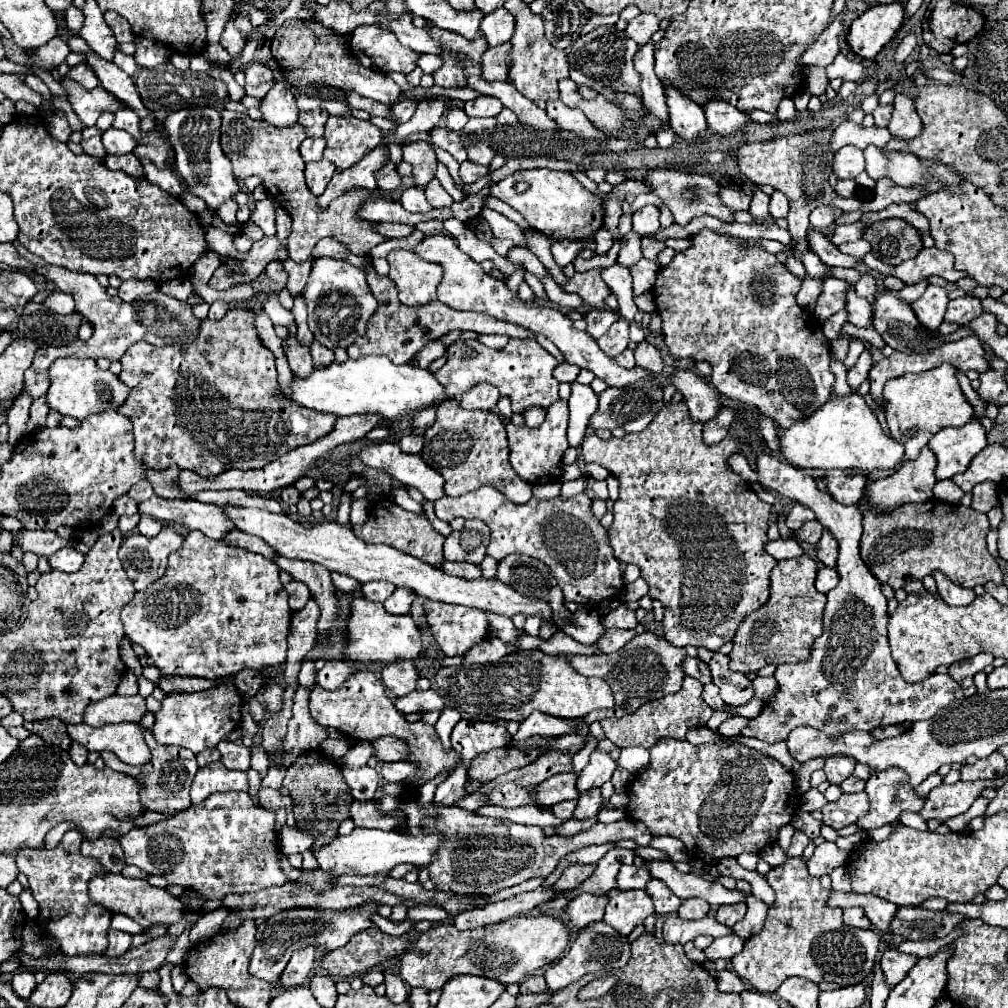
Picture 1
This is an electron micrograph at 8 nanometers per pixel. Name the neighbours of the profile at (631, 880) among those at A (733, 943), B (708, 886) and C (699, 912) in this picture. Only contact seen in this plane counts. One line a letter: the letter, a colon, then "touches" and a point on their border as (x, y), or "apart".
A: apart
B: touches (649, 870)
C: apart

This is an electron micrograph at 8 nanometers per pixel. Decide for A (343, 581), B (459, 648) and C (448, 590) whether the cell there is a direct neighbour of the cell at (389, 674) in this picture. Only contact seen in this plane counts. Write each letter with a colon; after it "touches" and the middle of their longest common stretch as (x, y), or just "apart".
A: apart
B: apart
C: apart

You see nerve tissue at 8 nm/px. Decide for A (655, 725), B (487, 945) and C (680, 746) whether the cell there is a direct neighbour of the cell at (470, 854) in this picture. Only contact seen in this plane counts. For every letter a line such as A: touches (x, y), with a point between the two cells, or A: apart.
A: apart
B: apart
C: touches (643, 823)

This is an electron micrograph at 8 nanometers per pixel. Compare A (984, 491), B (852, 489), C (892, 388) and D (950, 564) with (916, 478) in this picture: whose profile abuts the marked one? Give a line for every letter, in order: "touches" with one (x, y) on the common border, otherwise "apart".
A: apart
B: touches (861, 494)
C: touches (918, 455)
D: touches (897, 508)

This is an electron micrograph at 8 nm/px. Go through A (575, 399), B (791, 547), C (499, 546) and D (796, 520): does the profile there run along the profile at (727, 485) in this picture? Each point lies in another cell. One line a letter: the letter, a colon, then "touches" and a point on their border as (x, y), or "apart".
A: touches (584, 439)
B: touches (768, 553)
C: touches (612, 549)
D: apart

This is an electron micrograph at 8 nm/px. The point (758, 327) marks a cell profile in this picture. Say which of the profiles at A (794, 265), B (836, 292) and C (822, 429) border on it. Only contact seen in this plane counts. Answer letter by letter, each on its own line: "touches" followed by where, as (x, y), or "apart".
A: touches (792, 273)
B: touches (817, 316)
C: touches (806, 415)

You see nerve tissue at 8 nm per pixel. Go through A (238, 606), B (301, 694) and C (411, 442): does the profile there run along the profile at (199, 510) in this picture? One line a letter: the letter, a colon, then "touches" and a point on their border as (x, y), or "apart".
A: touches (205, 534)
B: apart
C: apart

